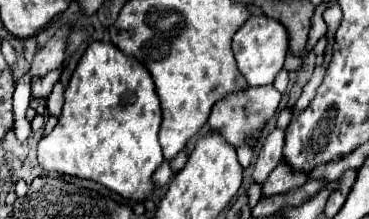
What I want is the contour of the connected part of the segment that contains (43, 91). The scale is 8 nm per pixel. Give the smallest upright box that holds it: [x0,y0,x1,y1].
[32,69,60,99]

